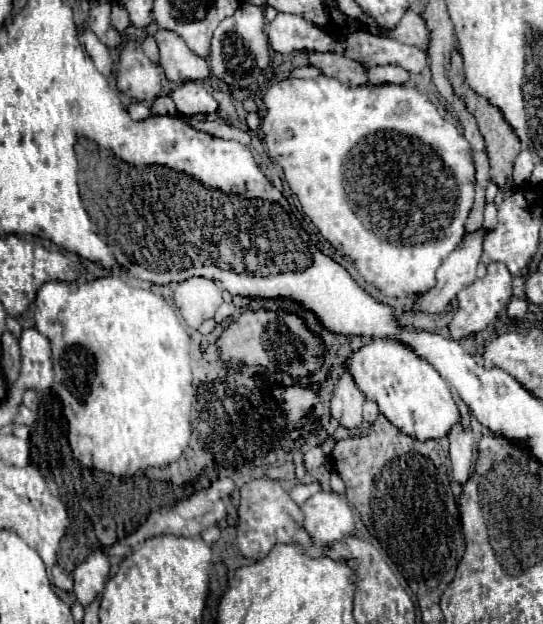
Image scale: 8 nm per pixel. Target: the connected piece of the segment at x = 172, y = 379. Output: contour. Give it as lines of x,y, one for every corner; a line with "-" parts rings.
122,272
110,274
106,278
98,278
88,284
46,282
38,290
34,320
36,320
36,330
50,340
52,362
54,362
54,386
52,388
56,390
64,406
64,416
68,420
68,442
70,442
72,454
84,468
94,468
94,470
108,472
114,476
132,476
134,472
145,471
150,467
168,466
182,456
190,440
190,410
192,410
192,394
196,394
196,390
192,390
192,372
190,372
190,354
188,354
190,338
184,326
180,324
176,312
164,298
156,296
152,290
132,288

